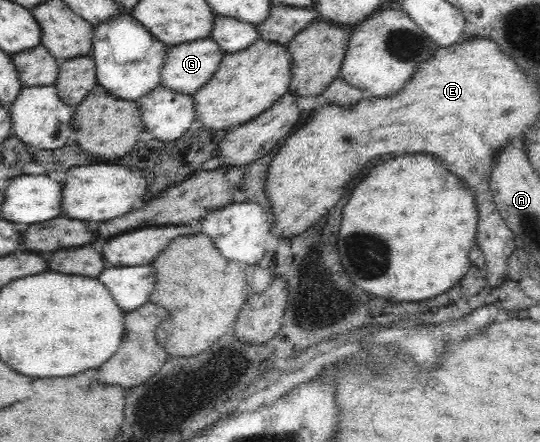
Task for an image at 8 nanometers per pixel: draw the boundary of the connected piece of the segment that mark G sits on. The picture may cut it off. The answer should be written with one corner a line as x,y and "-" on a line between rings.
211,37
171,46
161,69
162,86
193,96
212,79
225,55

